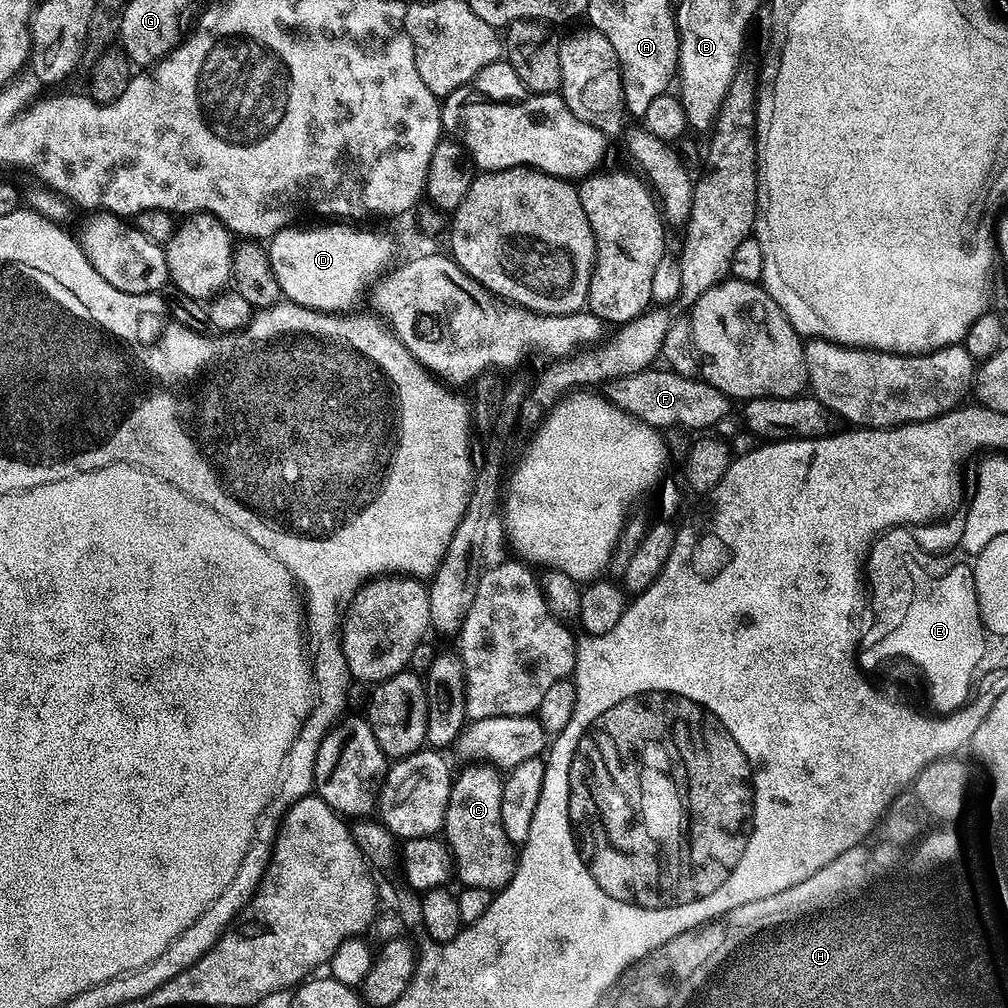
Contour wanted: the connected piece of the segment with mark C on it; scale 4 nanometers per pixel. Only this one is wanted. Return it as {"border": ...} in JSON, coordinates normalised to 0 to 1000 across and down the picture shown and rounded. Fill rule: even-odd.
{"border":[[[464,760],[460,767],[453,769],[448,775],[446,792],[442,800],[442,812],[438,822],[439,832],[448,842],[450,865],[456,869],[456,877],[462,881],[483,881],[495,883],[500,881],[510,871],[514,852],[513,838],[502,827],[498,819],[498,770],[493,763],[487,760]]]}

